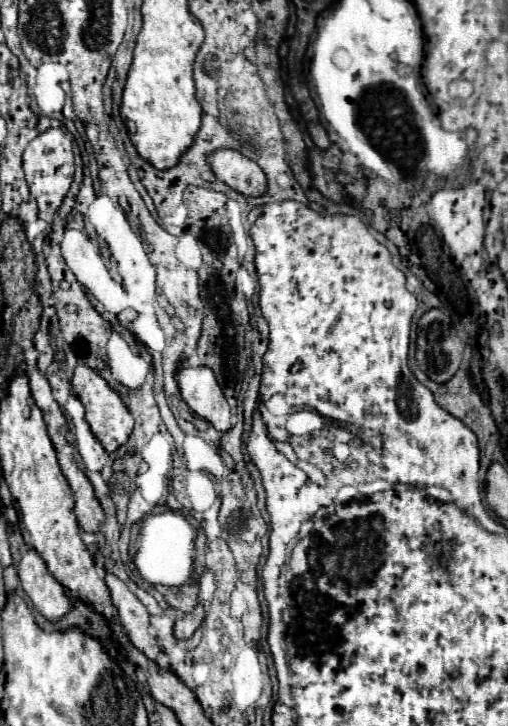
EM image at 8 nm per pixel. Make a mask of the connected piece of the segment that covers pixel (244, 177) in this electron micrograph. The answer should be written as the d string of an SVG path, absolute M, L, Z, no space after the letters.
M221 149L209 155L209 165L219 181L223 181L229 189L245 195L257 197L267 191L267 177L263 169L233 149Z

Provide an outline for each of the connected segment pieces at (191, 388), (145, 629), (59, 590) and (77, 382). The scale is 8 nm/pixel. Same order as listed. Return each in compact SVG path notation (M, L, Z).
M183 363L177 373L179 389L191 411L195 411L199 417L207 419L217 431L231 431L231 409L229 403L223 397L223 391L211 369L207 367L189 367Z
M105 573L105 583L111 591L113 605L119 611L119 621L127 629L129 639L133 645L147 657L157 659L161 653L161 647L157 645L157 637L149 631L149 613L143 607L143 603L125 587L123 581L119 581L115 575Z
M29 549L21 557L19 579L21 579L23 591L33 601L35 609L47 619L57 621L69 611L71 599L67 597L65 587L61 587L61 583L53 579L49 569L45 567L45 561L35 549Z
M79 365L75 369L71 385L73 385L73 393L79 397L79 401L85 407L85 419L91 425L93 435L101 441L105 451L109 451L109 453L117 451L129 439L129 435L133 431L133 417L129 413L129 409L125 407L123 399L119 397L119 393L97 371L93 371L87 365Z

